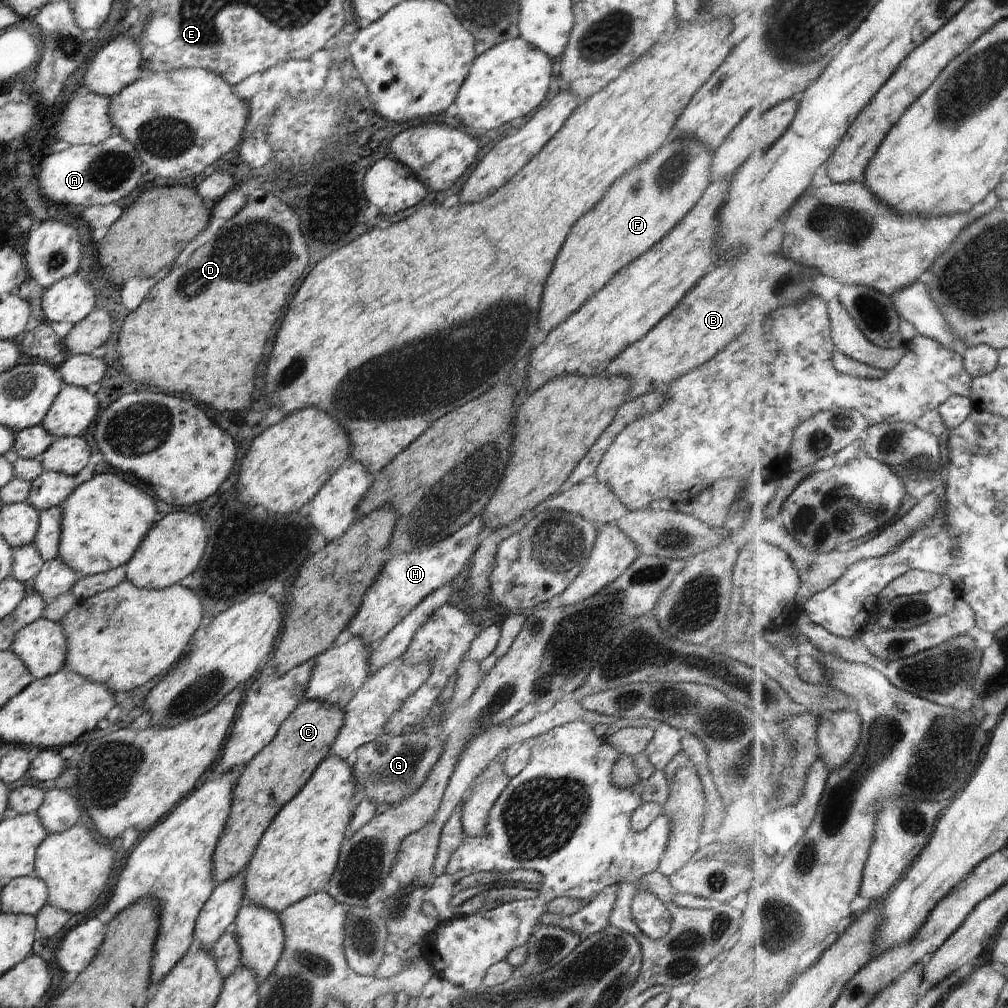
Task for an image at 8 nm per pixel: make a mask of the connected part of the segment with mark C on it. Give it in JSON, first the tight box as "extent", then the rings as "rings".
{"extent":[213,700,343,884],"rings":[[[304,700],[280,725],[276,736],[250,762],[242,768],[233,790],[230,814],[224,825],[213,854],[213,879],[216,884],[239,878],[248,866],[260,839],[280,809],[294,798],[310,780],[318,764],[330,755],[332,743],[343,723],[343,709],[317,700]]]}

